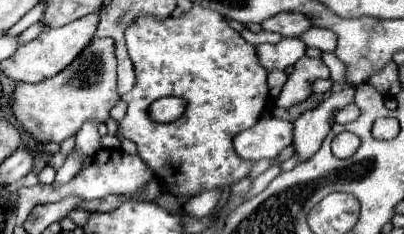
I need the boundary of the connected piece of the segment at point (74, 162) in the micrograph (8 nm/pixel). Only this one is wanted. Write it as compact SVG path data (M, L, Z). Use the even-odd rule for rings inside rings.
M72 152L72 154L68 154L66 156L66 162L64 162L64 166L58 170L58 174L56 174L56 180L54 180L54 186L58 186L58 184L62 184L62 182L68 182L80 168L82 168L82 162L84 162L84 158L82 156L78 156L76 152Z

